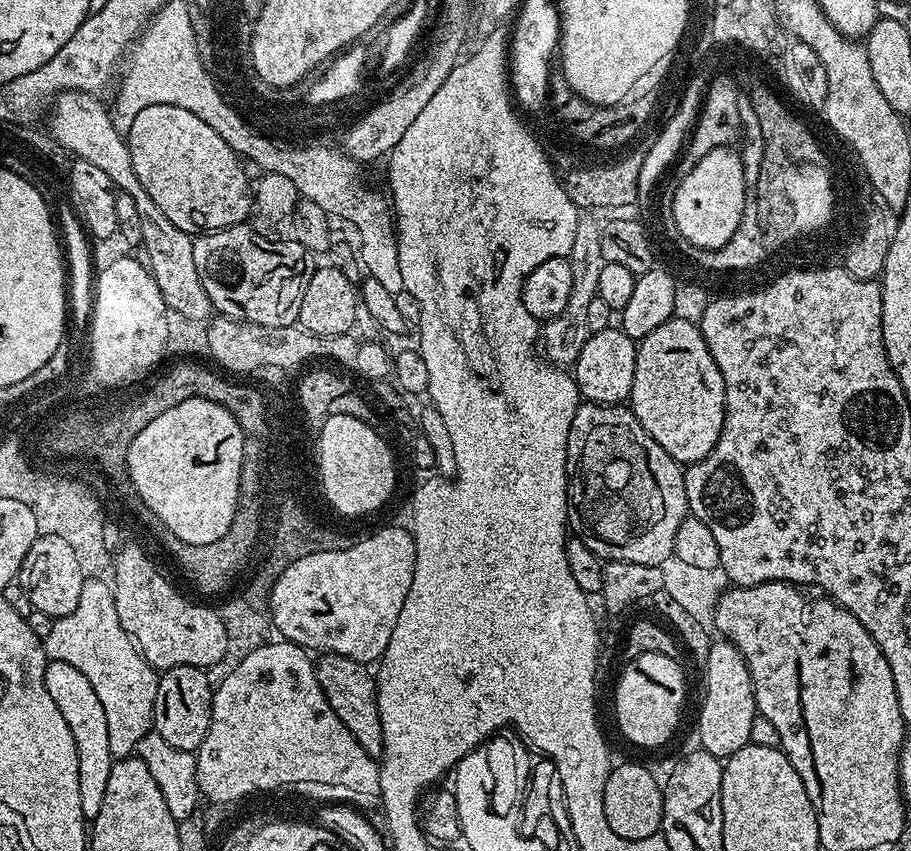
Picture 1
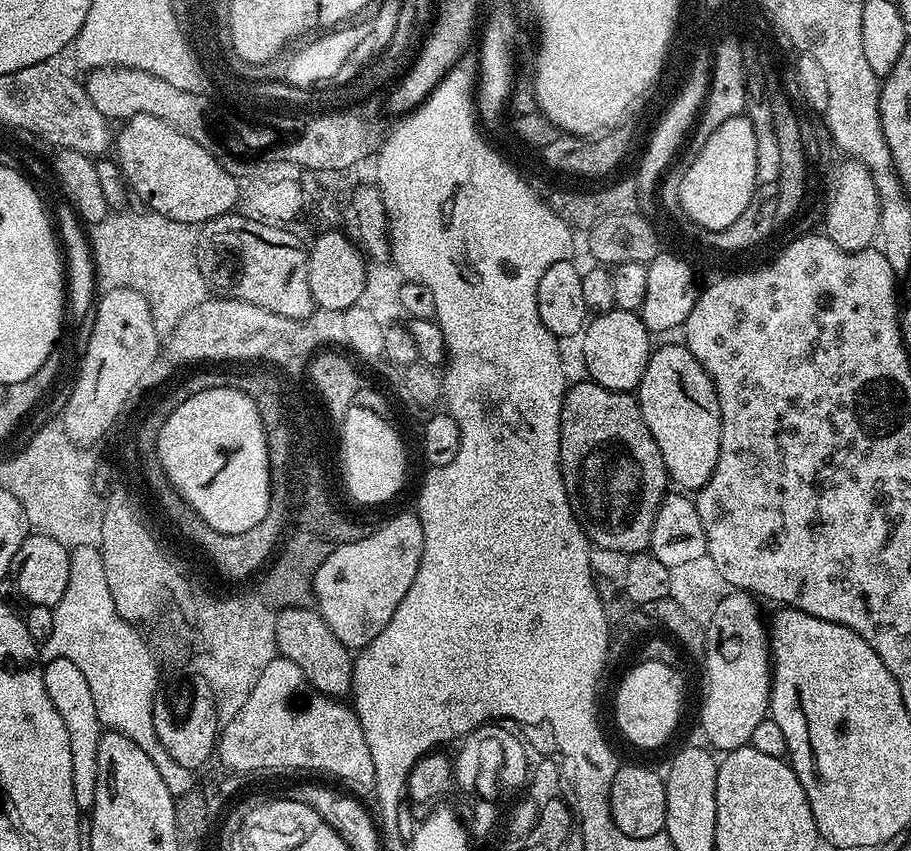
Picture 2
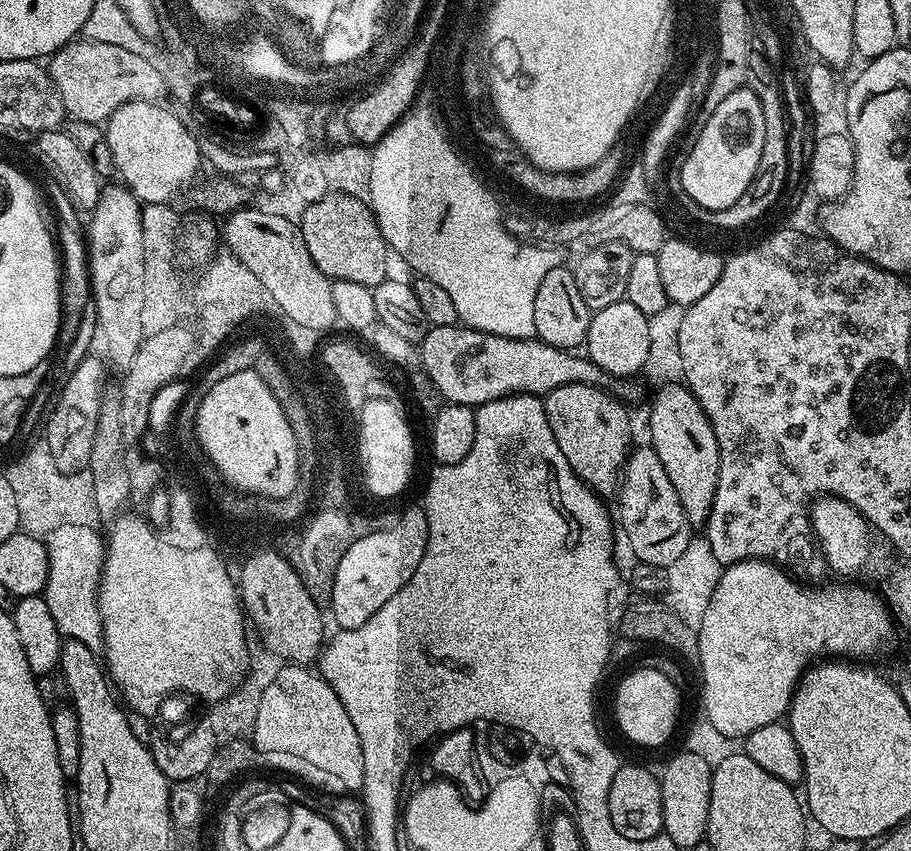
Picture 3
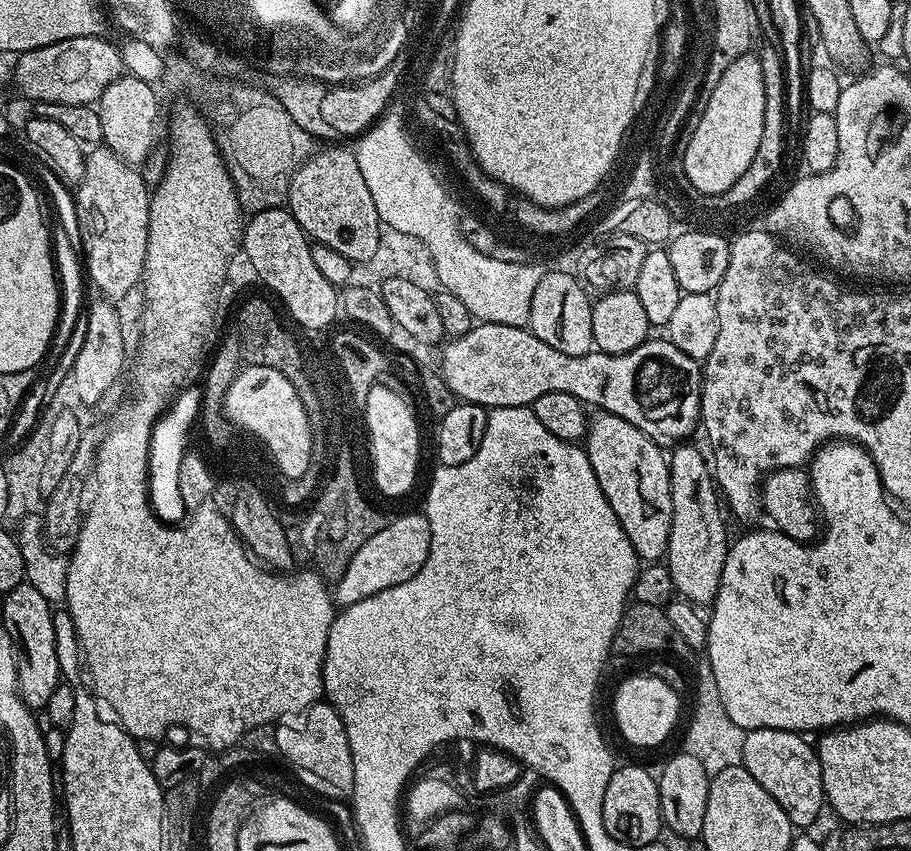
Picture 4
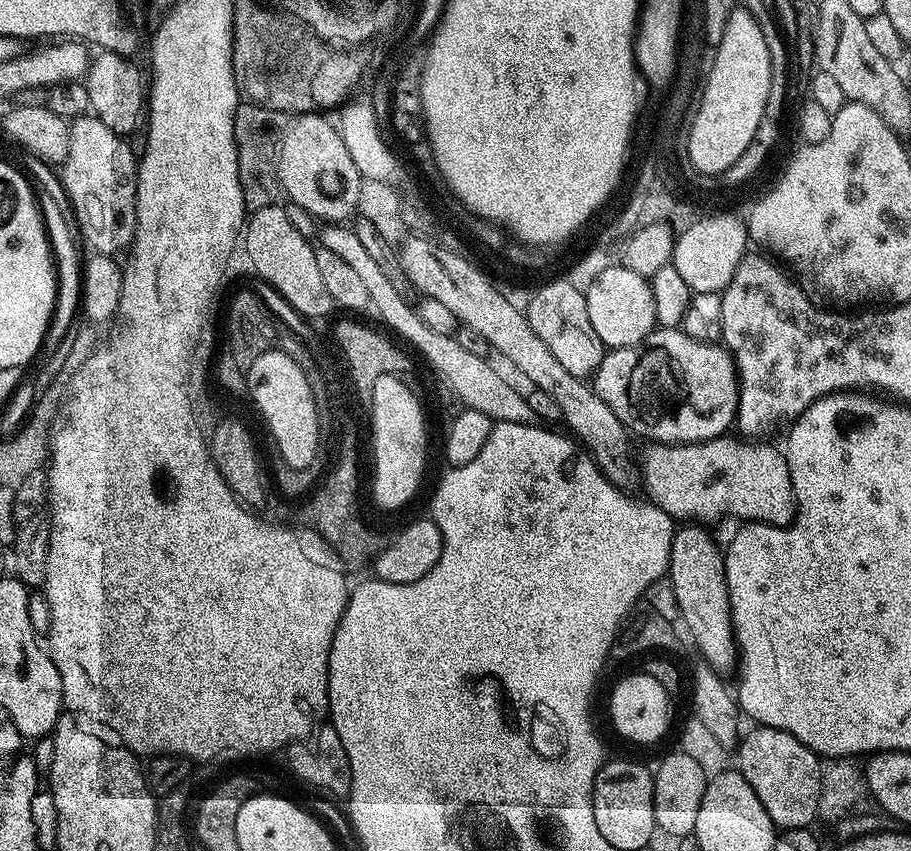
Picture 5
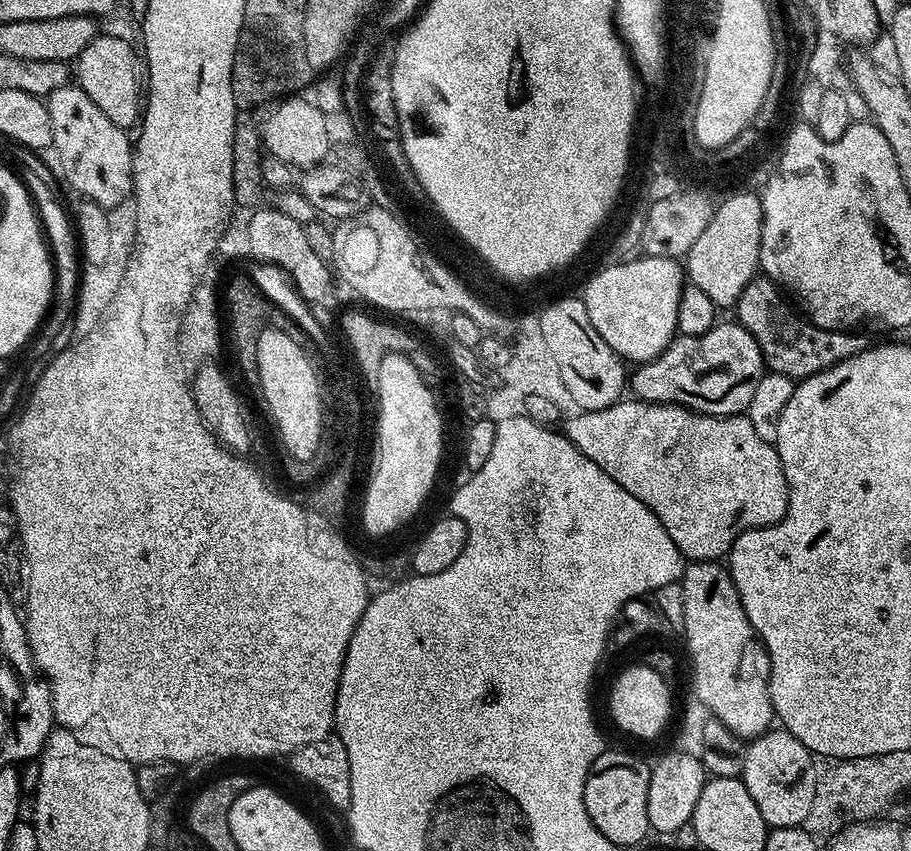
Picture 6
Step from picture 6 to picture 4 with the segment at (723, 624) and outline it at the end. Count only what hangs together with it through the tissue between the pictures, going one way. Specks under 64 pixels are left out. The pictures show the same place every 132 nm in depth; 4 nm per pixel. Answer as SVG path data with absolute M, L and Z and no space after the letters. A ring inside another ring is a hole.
M684 442L671 449L668 462L672 521L666 563L670 578L674 578L677 593L695 606L708 606L716 599L730 547L728 528L724 525L723 514L720 513L722 497L706 456L705 460L692 442Z

